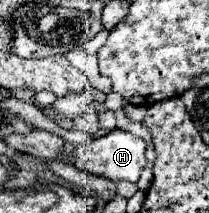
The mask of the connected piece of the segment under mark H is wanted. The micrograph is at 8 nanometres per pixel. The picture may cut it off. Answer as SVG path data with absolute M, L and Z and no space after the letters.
M117 128L117 130L107 132L107 134L101 136L101 138L95 138L91 144L77 146L77 150L75 150L73 154L69 154L67 160L69 160L71 164L75 164L77 168L81 168L81 170L87 170L87 172L91 172L91 174L109 178L109 180L113 180L113 182L119 182L119 180L137 182L141 170L143 170L145 164L147 164L145 150L147 150L145 140L141 140L139 136L133 136L131 132L125 132L125 130L119 130L119 128Z

